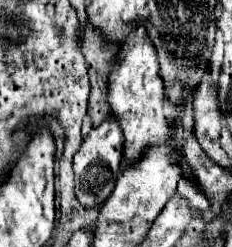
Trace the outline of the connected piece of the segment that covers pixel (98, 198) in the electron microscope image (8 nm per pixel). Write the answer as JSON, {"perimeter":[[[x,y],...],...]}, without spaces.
{"perimeter":[[[110,115],[106,121],[102,121],[94,131],[88,133],[84,139],[80,151],[74,155],[74,189],[76,189],[76,199],[86,207],[100,207],[112,193],[116,179],[120,175],[120,161],[122,161],[122,145],[124,145],[124,135],[120,133],[118,121]]]}

